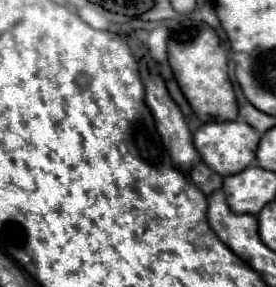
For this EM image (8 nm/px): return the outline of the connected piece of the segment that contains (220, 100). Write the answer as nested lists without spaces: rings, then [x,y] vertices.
[[[186,20],[180,28],[172,28],[168,38],[168,62],[182,94],[202,122],[224,122],[238,118],[238,104],[228,78],[228,56],[214,28],[204,22],[190,20]]]

